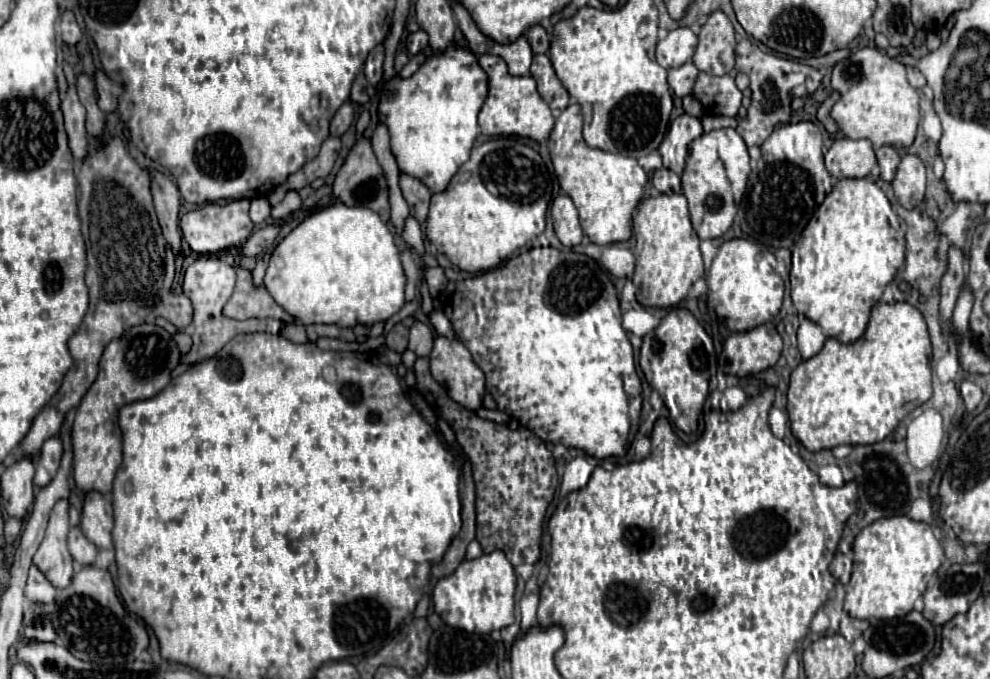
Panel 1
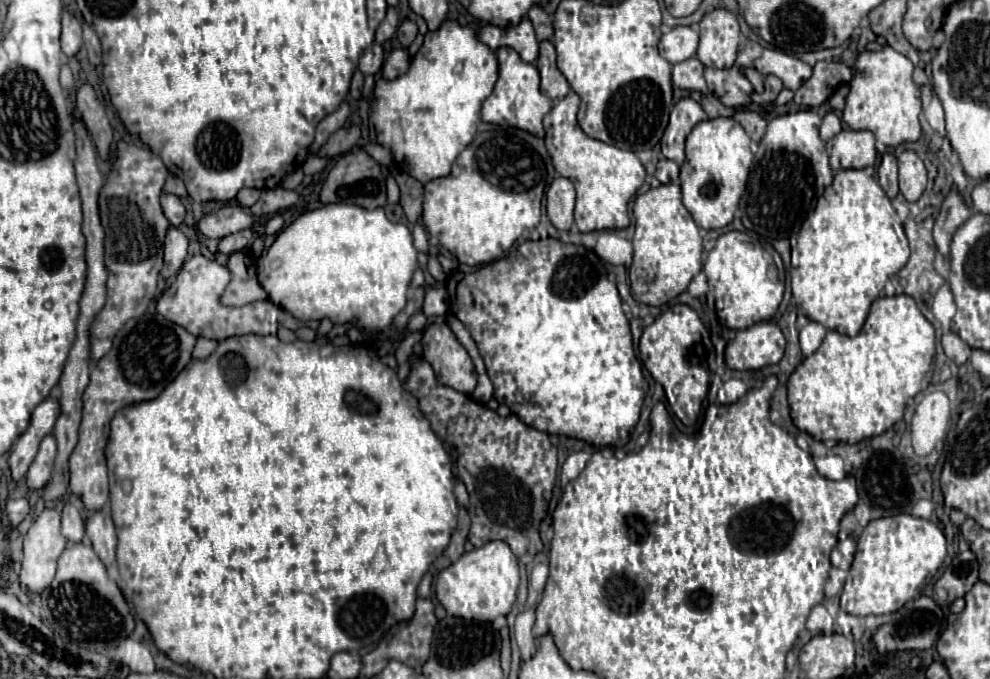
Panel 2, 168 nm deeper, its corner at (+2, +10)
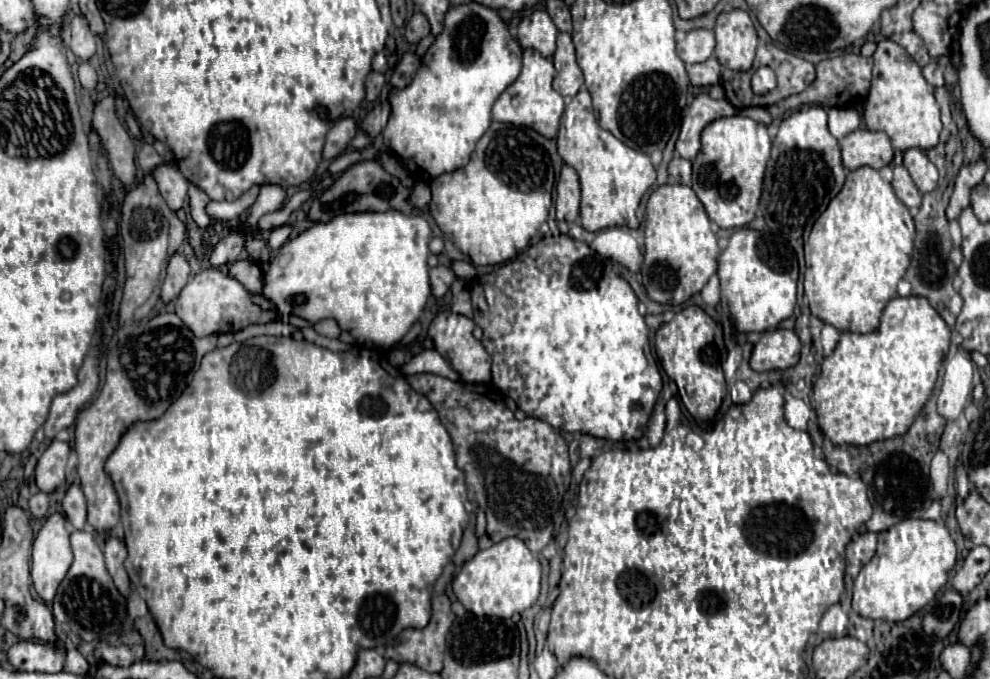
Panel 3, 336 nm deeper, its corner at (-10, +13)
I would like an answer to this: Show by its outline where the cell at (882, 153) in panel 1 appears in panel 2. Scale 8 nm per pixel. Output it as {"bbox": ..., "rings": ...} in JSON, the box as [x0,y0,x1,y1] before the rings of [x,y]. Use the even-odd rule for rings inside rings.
{"bbox":[878,154,898,200],"rings":[[[894,154],[882,156],[880,166],[878,166],[878,182],[890,200],[894,200],[898,196],[898,166],[896,166]]]}

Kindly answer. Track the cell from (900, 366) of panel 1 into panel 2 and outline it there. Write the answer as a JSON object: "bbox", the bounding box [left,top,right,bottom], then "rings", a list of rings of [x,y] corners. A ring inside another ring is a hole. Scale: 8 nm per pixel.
{"bbox":[788,294,936,444],"rings":[[[900,294],[892,298],[878,298],[872,304],[868,320],[858,336],[850,338],[830,330],[822,346],[794,370],[788,380],[788,402],[794,424],[816,440],[836,440],[848,444],[886,432],[902,420],[906,402],[928,388],[932,380],[932,360],[936,354],[934,344],[934,326],[918,310],[912,296]]]}

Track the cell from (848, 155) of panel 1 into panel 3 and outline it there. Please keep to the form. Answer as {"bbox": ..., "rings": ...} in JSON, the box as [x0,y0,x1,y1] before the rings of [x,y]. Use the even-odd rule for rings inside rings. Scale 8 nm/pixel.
{"bbox":[840,129,894,169],"rings":[[[856,129],[848,133],[840,141],[842,149],[842,163],[846,169],[858,169],[858,167],[872,167],[882,169],[892,163],[894,151],[890,145],[890,139],[886,133],[874,133],[868,129]]]}

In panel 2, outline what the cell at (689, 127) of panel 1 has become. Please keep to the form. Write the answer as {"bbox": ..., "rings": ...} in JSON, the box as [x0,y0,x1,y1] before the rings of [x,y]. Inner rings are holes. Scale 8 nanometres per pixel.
{"bbox":[660,98,708,164],"rings":[[[682,98],[670,112],[670,124],[660,140],[662,154],[676,164],[684,162],[684,140],[688,132],[702,120],[708,120],[702,106],[692,98]]]}

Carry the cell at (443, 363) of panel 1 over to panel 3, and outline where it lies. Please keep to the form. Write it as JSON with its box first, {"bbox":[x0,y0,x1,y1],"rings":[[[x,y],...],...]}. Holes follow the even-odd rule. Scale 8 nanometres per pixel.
{"bbox":[428,311,492,383],"rings":[[[442,311],[434,317],[434,321],[428,329],[428,335],[434,341],[436,351],[444,359],[450,359],[452,369],[462,377],[462,381],[466,381],[466,383],[490,383],[492,381],[492,377],[490,377],[490,355],[486,353],[482,343],[474,339],[472,329],[474,329],[472,319],[468,319],[464,315],[456,315],[452,311]]]}

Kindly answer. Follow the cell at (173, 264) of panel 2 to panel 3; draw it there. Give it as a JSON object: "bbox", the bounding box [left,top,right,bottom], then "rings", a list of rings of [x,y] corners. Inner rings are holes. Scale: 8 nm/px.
{"bbox":[162,253,190,303],"rings":[[[184,253],[172,255],[170,263],[168,263],[168,269],[166,269],[164,285],[162,285],[162,299],[164,299],[164,303],[168,303],[168,301],[178,297],[182,287],[188,283],[188,277],[190,277],[188,257]]]}

